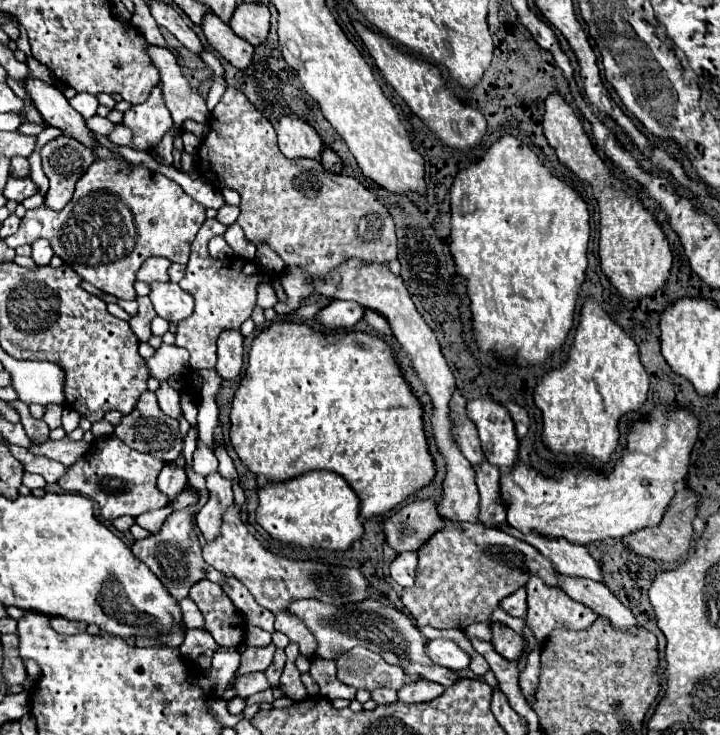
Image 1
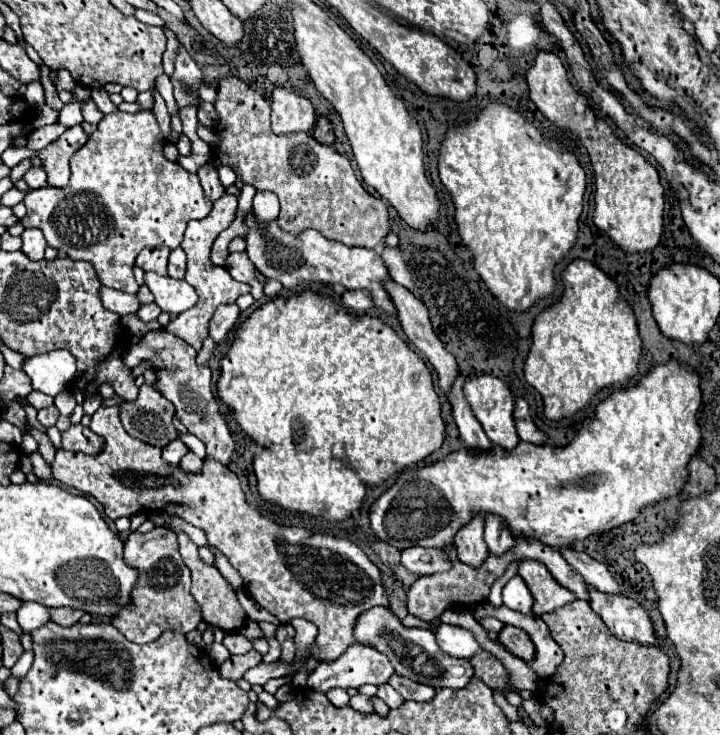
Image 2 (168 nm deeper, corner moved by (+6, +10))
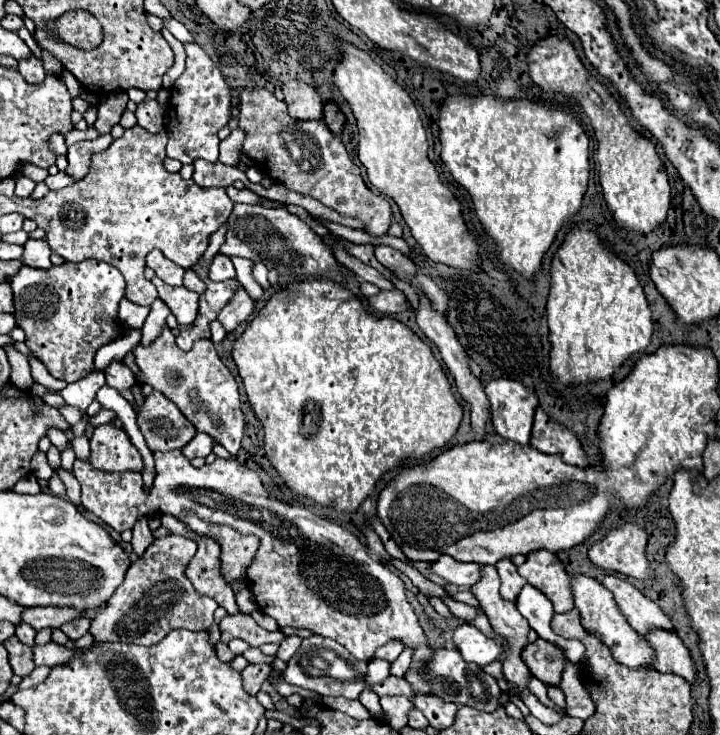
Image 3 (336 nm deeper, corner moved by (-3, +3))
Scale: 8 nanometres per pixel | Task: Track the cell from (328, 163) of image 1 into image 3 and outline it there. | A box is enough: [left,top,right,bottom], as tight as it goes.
[324,102,344,136]

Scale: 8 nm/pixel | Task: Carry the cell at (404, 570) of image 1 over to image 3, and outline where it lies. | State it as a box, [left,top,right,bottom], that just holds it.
[432,556,482,586]

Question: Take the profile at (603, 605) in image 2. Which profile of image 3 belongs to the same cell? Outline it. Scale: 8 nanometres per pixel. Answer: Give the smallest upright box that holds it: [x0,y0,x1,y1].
[646,630,696,684]

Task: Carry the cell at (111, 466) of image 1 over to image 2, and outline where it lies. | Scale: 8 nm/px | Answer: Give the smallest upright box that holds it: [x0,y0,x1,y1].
[51,407,389,661]

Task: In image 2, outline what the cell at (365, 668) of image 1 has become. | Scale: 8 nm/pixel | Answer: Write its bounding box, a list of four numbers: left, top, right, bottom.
[307,643,393,691]

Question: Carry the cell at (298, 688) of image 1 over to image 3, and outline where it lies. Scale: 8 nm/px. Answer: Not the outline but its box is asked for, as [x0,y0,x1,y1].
[220,614,284,646]

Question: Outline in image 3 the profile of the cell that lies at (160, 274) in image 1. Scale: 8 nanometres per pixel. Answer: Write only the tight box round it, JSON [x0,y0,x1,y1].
[146,250,184,286]

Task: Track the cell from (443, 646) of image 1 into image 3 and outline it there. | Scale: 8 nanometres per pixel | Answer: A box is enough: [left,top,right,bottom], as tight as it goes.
[454,622,502,666]

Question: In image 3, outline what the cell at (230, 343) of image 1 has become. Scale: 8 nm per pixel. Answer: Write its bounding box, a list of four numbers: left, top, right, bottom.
[218,288,254,332]

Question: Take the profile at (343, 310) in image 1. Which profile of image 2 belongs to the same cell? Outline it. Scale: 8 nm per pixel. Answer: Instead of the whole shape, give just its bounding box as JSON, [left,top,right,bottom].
[341,291,371,311]

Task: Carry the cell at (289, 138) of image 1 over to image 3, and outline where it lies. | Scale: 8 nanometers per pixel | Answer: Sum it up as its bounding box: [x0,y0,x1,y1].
[282,80,322,120]

